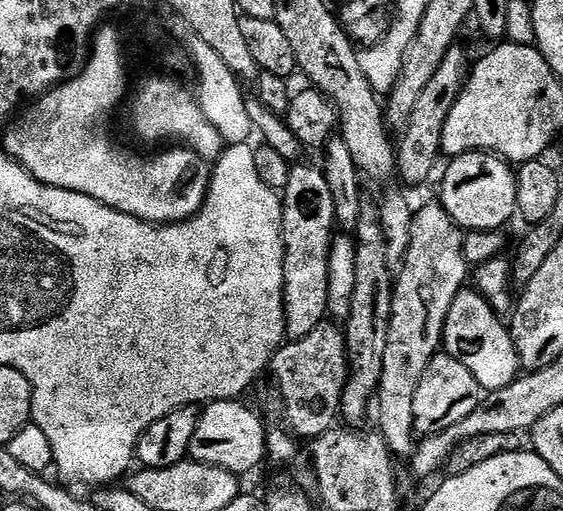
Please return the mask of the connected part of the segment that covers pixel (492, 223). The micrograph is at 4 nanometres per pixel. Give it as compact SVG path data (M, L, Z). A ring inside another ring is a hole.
M473 150L458 158L450 158L450 167L442 174L442 198L440 204L452 216L452 220L463 231L490 230L501 231L505 222L518 213L518 176L515 167L506 159L484 150Z

